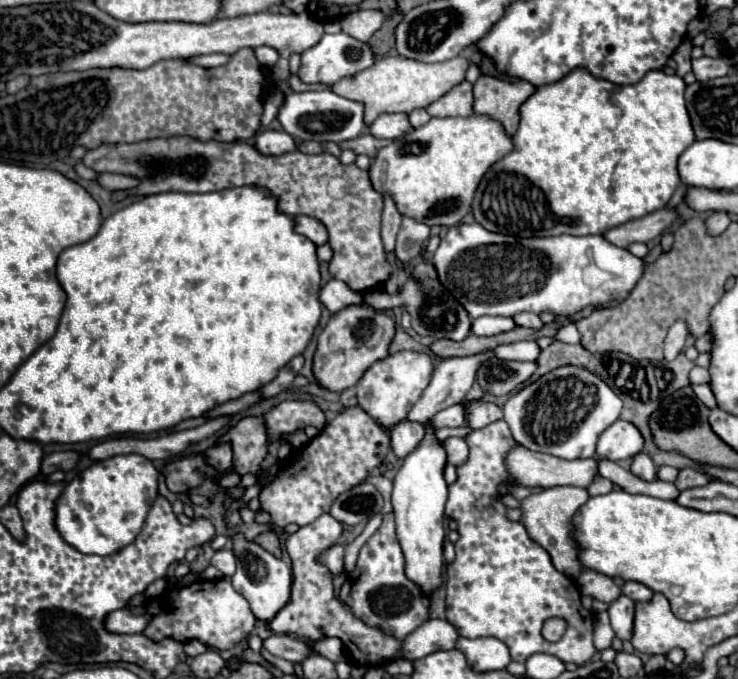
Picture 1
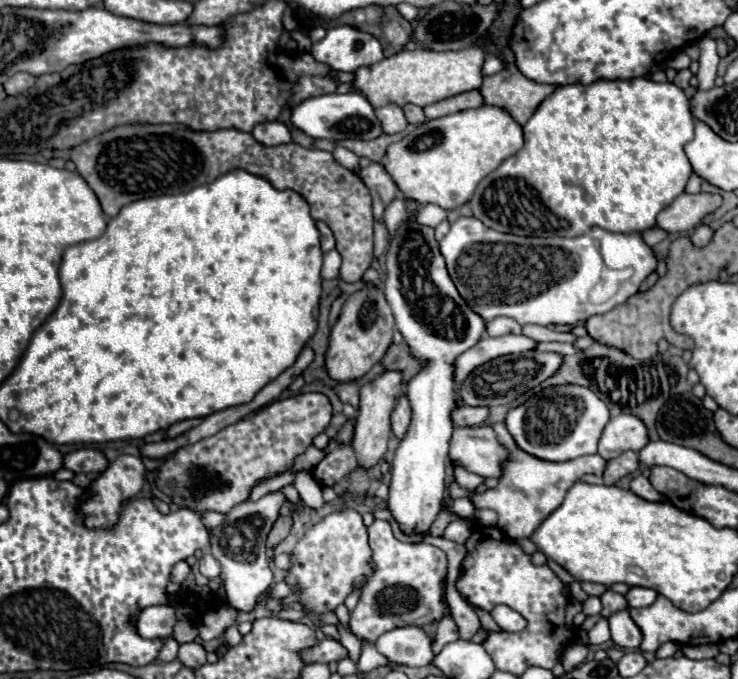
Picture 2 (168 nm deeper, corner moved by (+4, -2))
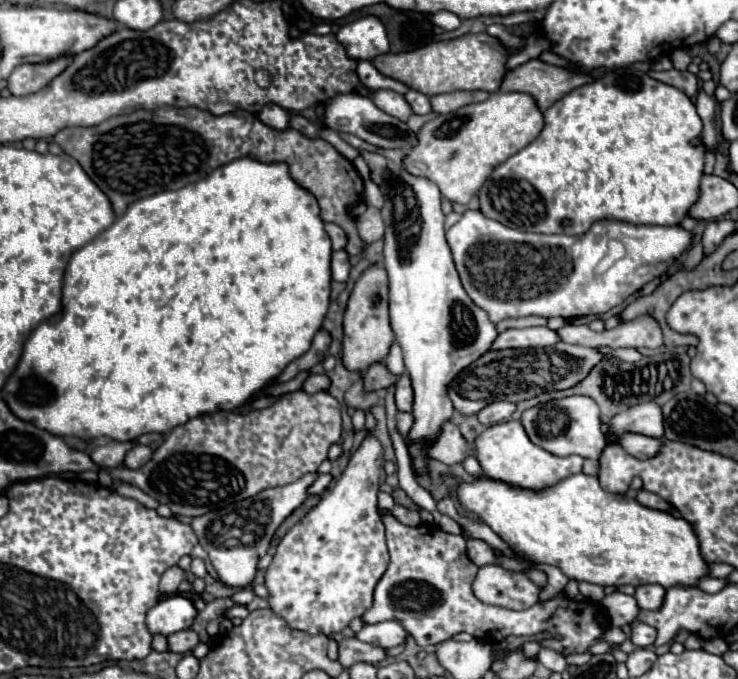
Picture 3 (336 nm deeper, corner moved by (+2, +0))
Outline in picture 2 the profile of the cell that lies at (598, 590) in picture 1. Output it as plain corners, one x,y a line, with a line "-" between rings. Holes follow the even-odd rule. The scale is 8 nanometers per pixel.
606,590
606,592
600,596
600,600
602,600
602,606
604,606
602,616
610,616
612,612
618,612
618,610
628,608
628,602
624,600
624,596
622,596
622,594
616,594
614,590

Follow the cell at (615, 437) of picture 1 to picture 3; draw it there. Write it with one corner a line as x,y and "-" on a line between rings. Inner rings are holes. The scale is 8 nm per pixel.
642,402
632,406
630,410
624,410
622,414
616,414
610,418
612,432
636,432
652,438
664,436
664,420
662,420
662,408
656,402

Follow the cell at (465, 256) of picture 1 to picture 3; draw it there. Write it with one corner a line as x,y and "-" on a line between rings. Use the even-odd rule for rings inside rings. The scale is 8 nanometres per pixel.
480,210
464,212
462,218
446,232
446,238
452,248
456,270
460,274
466,294
474,300
476,306
488,312
494,324
506,318
520,318
520,316
578,318
578,316
588,316
588,314
604,314
612,310
614,306
624,304
628,296
638,292
650,280
664,276
668,268
694,242
694,234
682,228
680,224
676,226
634,226
634,224
616,222
616,220
596,222
582,236
520,232
496,220
486,218
-
610,240
620,242
626,254
614,260
606,270
602,270
602,262
604,262
604,256
608,254

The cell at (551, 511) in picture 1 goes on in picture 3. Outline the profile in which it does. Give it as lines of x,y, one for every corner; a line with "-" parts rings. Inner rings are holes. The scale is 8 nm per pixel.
508,420
508,422
486,428
482,434
476,436
474,448
476,448
476,458
488,478
504,480
514,486
526,486
526,488
540,490
542,486
552,486
554,482
570,474
582,472
582,456
560,458
560,456
554,456
542,450
540,446
530,442
524,426
516,420

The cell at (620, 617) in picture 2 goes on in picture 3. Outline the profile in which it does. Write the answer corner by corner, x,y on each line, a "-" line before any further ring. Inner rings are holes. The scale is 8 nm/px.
632,622
632,632
630,632
630,640
638,646
638,648
650,648
656,640
656,630
648,624
642,622

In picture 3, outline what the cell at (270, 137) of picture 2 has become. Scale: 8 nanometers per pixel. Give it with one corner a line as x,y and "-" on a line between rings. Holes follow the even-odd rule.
266,104
266,106
260,110
258,118
260,118
264,124
268,124
268,126
272,126
272,128
276,128
276,130
288,128
288,112
286,112
282,106
278,106
278,104

